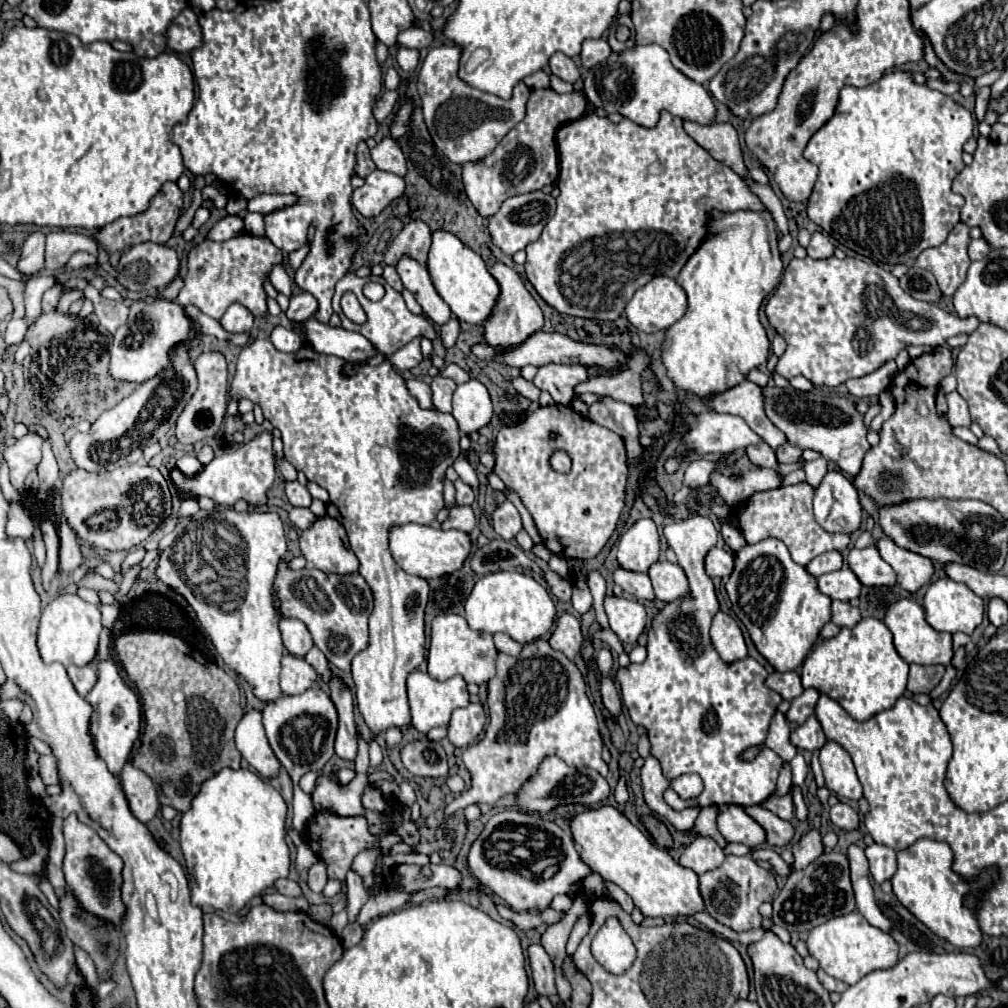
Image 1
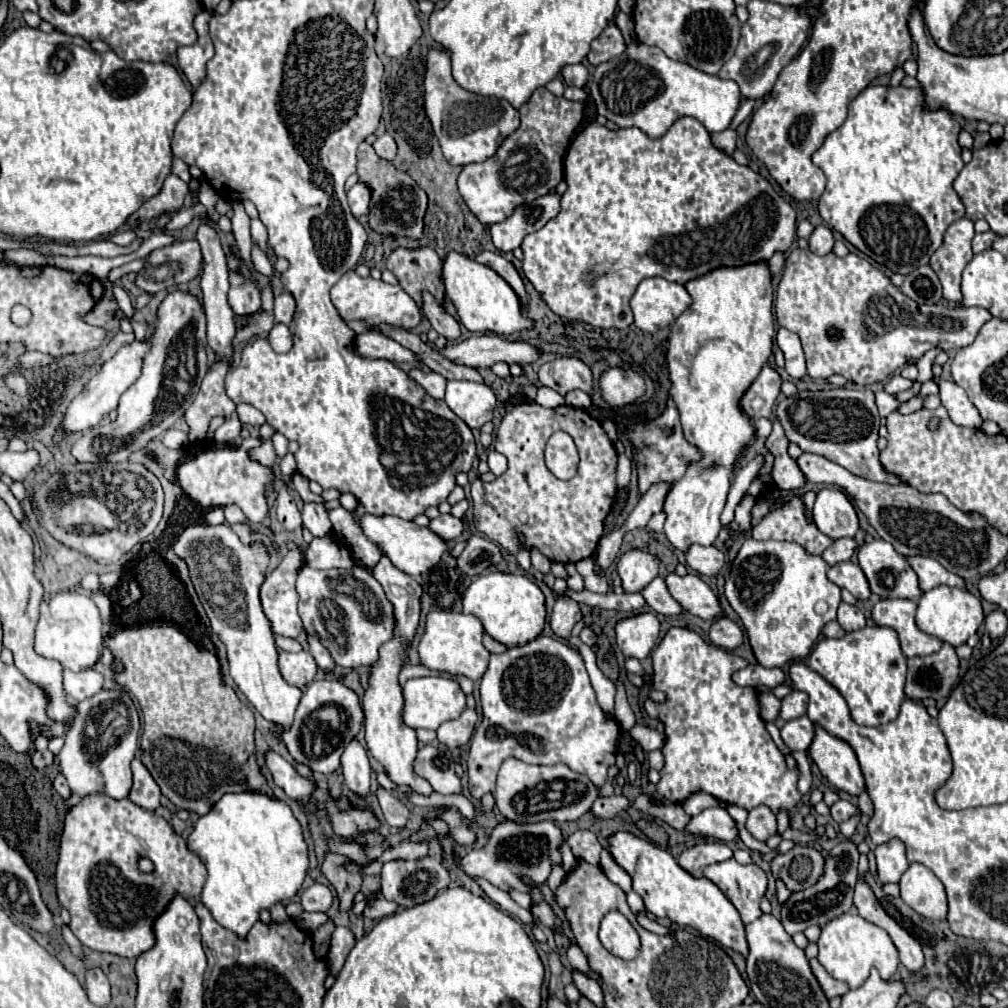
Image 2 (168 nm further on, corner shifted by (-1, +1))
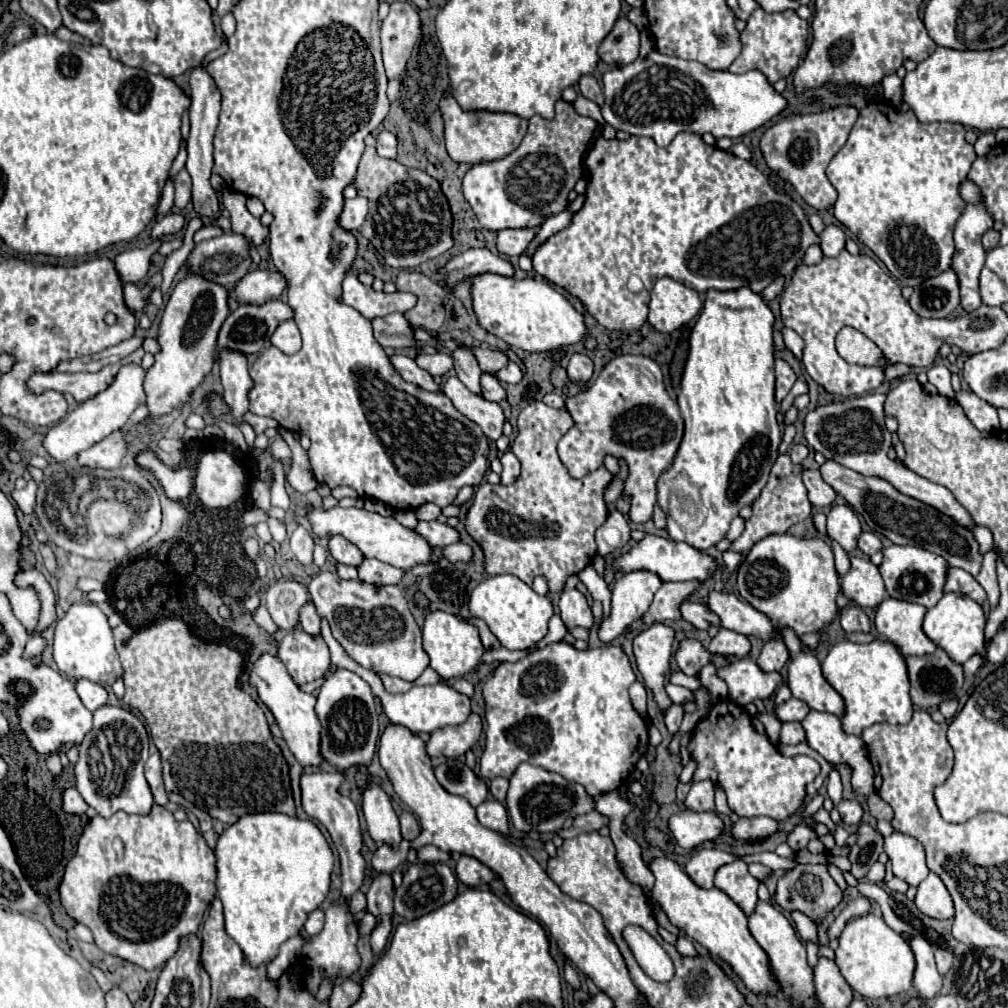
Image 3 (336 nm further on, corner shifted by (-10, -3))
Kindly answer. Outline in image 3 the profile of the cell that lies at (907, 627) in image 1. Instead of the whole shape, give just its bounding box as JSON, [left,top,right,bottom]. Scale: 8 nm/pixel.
[875,598,937,656]

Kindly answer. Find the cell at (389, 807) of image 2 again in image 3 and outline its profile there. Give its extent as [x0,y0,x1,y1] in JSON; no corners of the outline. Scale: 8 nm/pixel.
[399,812,419,840]

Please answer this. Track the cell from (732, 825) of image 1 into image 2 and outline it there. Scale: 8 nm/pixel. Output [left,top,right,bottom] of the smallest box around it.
[684,806,738,842]

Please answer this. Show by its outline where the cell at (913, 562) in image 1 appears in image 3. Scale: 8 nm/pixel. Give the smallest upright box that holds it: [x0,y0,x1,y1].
[943,568,987,604]

